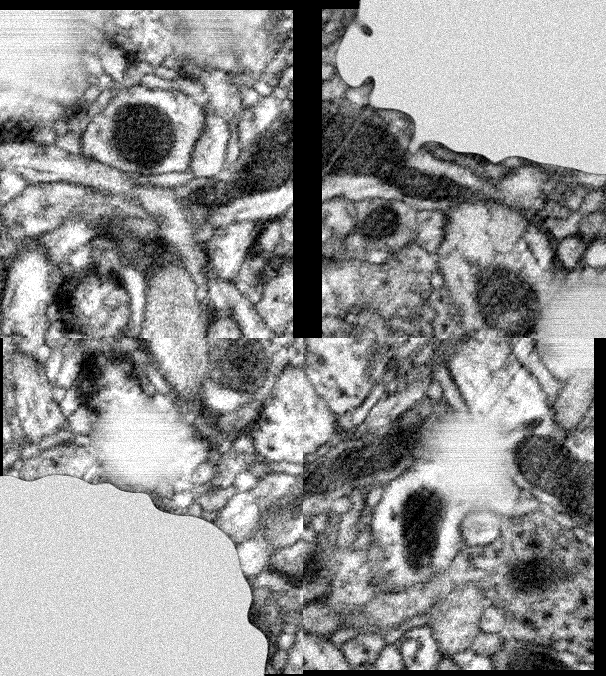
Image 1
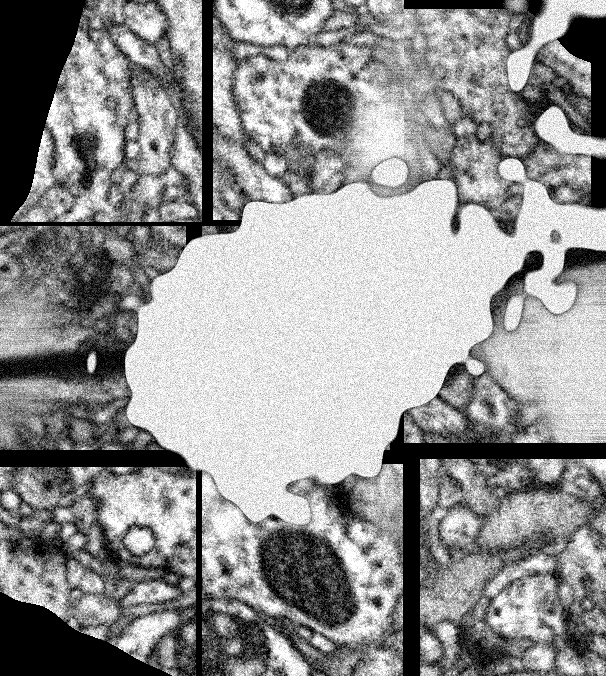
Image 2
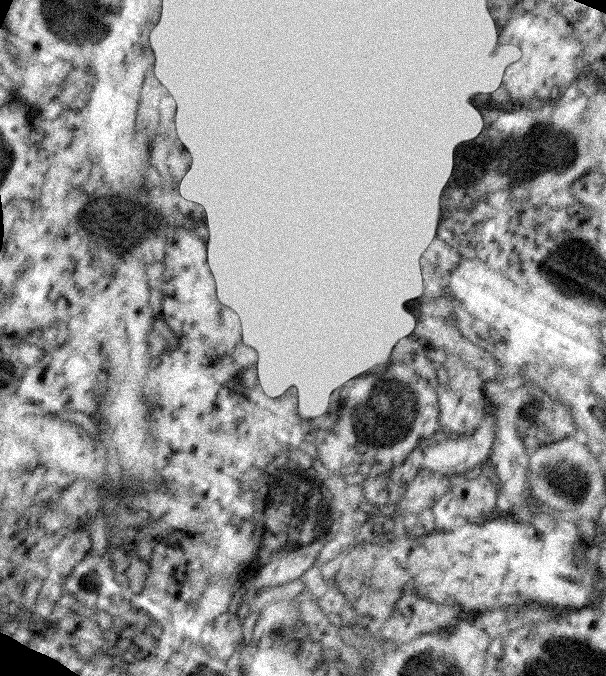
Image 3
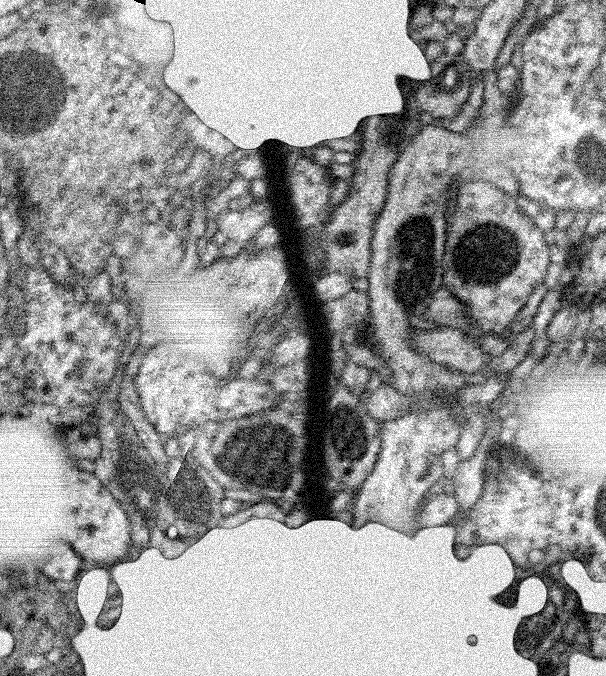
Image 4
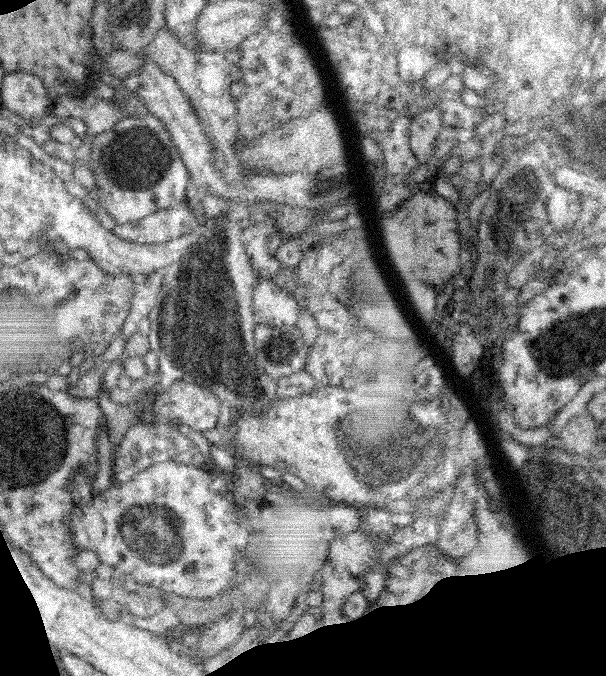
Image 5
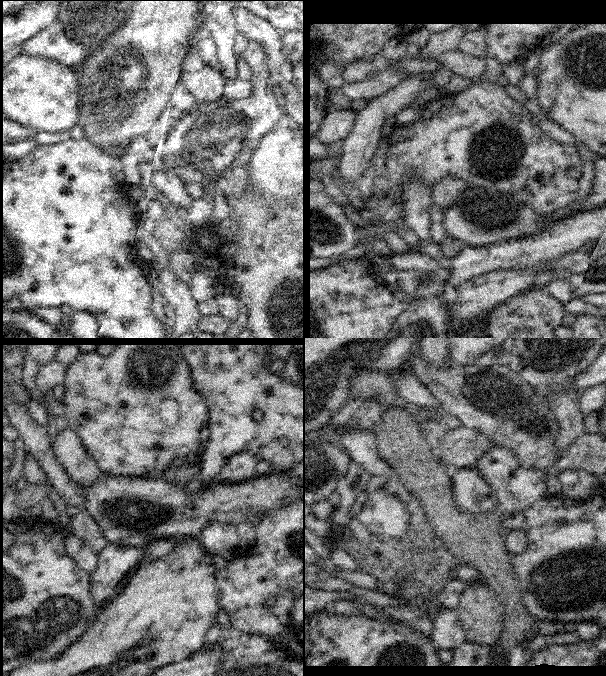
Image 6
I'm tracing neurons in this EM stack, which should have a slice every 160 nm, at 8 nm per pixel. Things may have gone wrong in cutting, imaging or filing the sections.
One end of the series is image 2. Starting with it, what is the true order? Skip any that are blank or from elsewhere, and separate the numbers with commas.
2, 6, 4, 1, 5, 3

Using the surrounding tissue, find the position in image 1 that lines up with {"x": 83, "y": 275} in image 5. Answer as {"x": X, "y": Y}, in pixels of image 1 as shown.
{"x": 233, "y": 51}

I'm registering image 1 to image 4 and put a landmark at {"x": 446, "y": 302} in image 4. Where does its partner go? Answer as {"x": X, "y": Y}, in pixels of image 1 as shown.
{"x": 200, "y": 169}

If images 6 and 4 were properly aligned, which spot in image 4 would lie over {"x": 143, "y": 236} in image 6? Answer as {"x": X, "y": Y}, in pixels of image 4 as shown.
{"x": 71, "y": 257}

